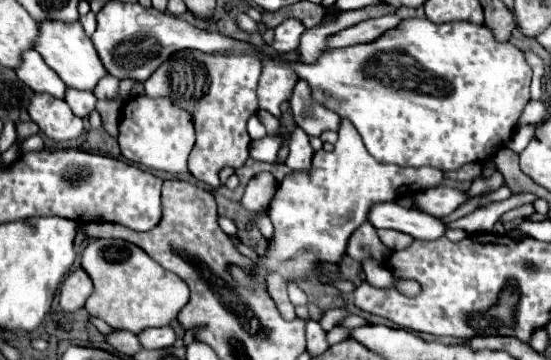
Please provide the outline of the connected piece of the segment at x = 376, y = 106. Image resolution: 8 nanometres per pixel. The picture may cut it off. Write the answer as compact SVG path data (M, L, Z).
M404 19L400 27L386 31L374 43L330 49L318 63L306 67L302 63L292 65L296 75L308 81L318 103L352 121L376 161L394 165L430 165L450 171L472 161L486 161L512 139L518 117L530 101L532 69L524 53L512 43L494 41L486 25L464 21L436 25L428 19Z

